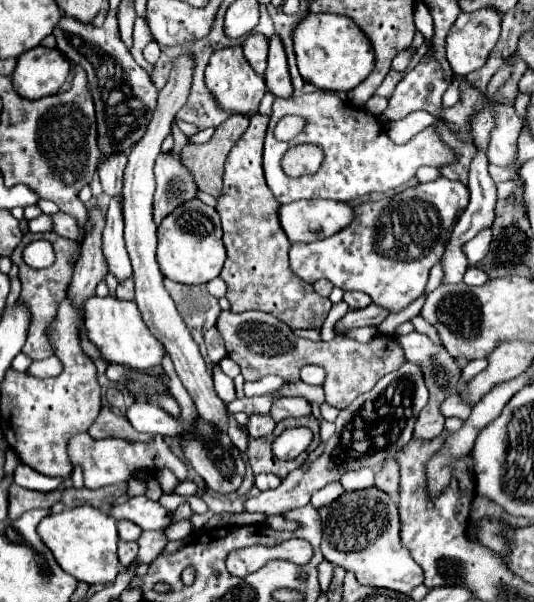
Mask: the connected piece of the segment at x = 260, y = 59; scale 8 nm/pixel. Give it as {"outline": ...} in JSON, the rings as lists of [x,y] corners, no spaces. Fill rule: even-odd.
{"outline":[[[257,32],[249,34],[247,40],[243,42],[245,58],[249,60],[249,64],[257,74],[263,74],[267,68],[267,46],[269,46],[269,40]]]}

